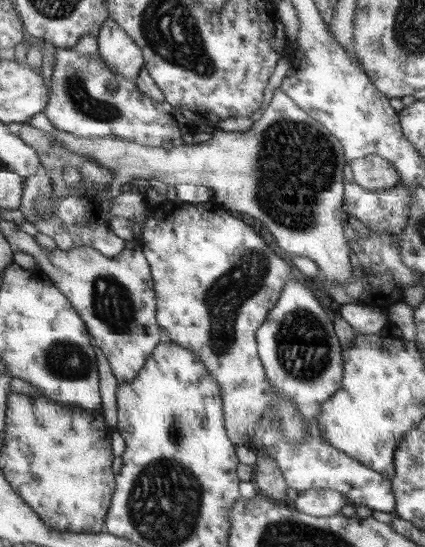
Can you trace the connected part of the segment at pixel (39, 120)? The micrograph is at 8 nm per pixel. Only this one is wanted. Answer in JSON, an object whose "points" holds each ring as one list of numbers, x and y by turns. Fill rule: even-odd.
{"points":[[280,88,273,94,270,104,264,110,259,121,246,131,224,131,218,128,212,131,208,142,199,144,185,144,185,146,167,149,148,147,146,144,134,143,128,139,108,137,100,139,84,138,59,128,54,128,48,117,42,112,35,115,31,126,52,134,66,149,75,154,91,157,102,167,107,167,115,173,113,180,116,189,132,184,135,179,158,179,168,185,200,185,214,191,214,201,227,207,234,213,246,213,255,217,270,231,276,239,280,249,284,249,290,256,299,255,312,259,320,269,321,275,339,286,351,282,354,264,351,263,350,243,344,237,342,229,342,208,346,194,346,183,342,183,342,155,341,141,318,121,307,115,302,108,286,92]]}

